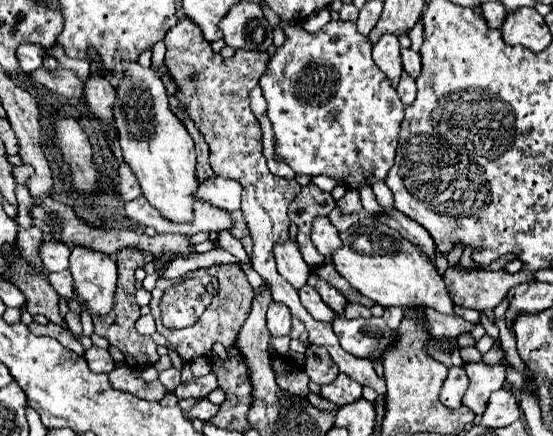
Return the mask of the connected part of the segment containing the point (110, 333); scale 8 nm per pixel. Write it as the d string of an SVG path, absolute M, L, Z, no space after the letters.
M123 249L117 255L117 267L119 267L119 281L117 281L117 291L115 291L115 307L107 313L107 315L93 315L93 327L95 327L95 335L105 337L113 347L121 349L125 355L125 361L131 369L143 369L153 365L159 355L157 355L157 345L151 337L143 337L135 331L135 321L139 319L139 305L135 303L135 269L139 265L147 265L149 261L153 261L155 257L151 253L145 251L137 251L137 249Z

